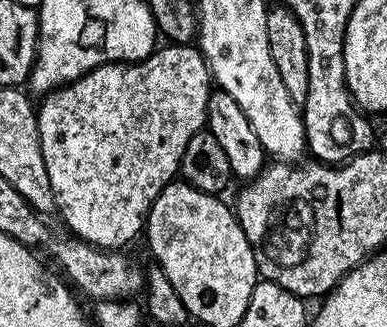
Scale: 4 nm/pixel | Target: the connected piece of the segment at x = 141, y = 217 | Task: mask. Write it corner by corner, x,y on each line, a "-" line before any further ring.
167,43
156,48
154,53
143,61
134,63
112,63
102,65
93,71
83,74
68,85
62,85
60,89
54,90
42,98
43,106
38,106
39,134
41,135
41,155
45,155
45,168
49,170
49,183
53,187
53,199
58,216
63,216
63,221
68,225
70,232
78,237
80,241
87,241
98,249
109,249
112,251
122,250
135,236
144,232
147,224
147,212
157,199
157,195
172,181
176,180
179,173
181,155
185,155
185,146
194,133
200,132
207,123
207,104
209,95
213,91
213,78
207,61
194,44
176,45

